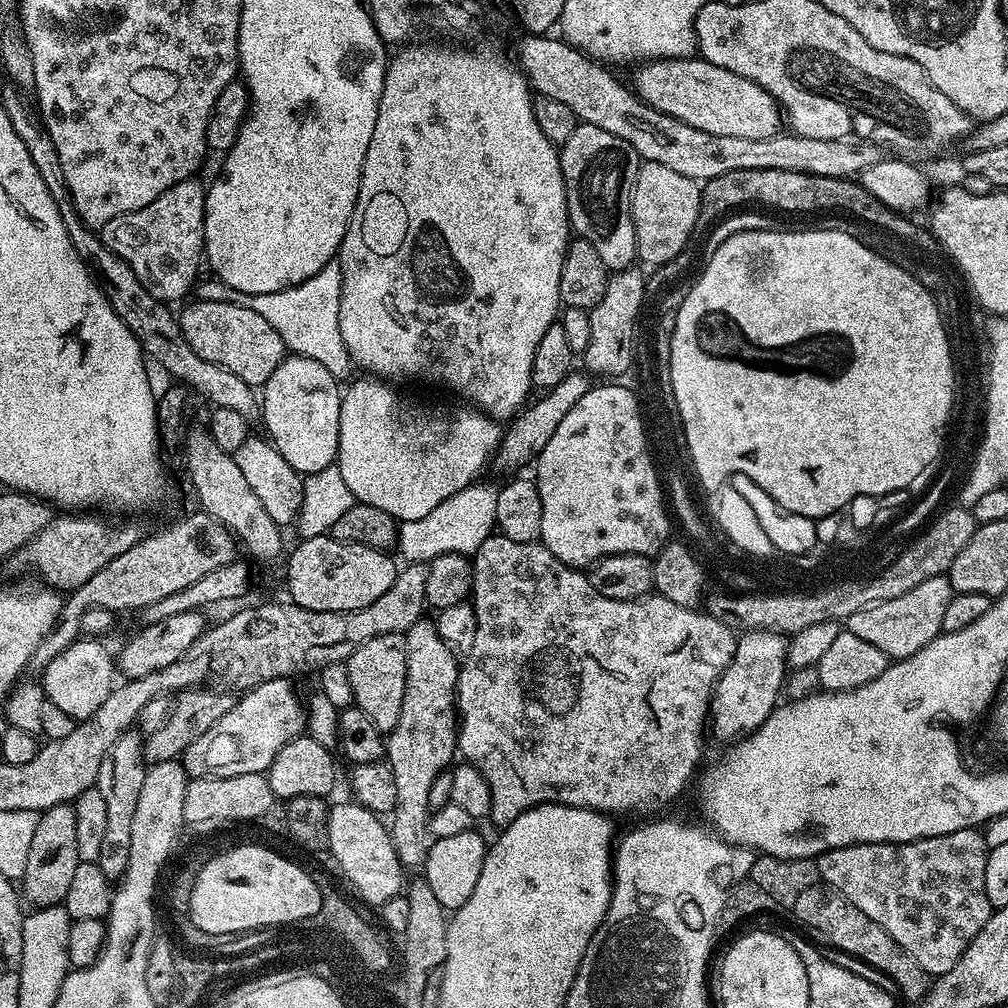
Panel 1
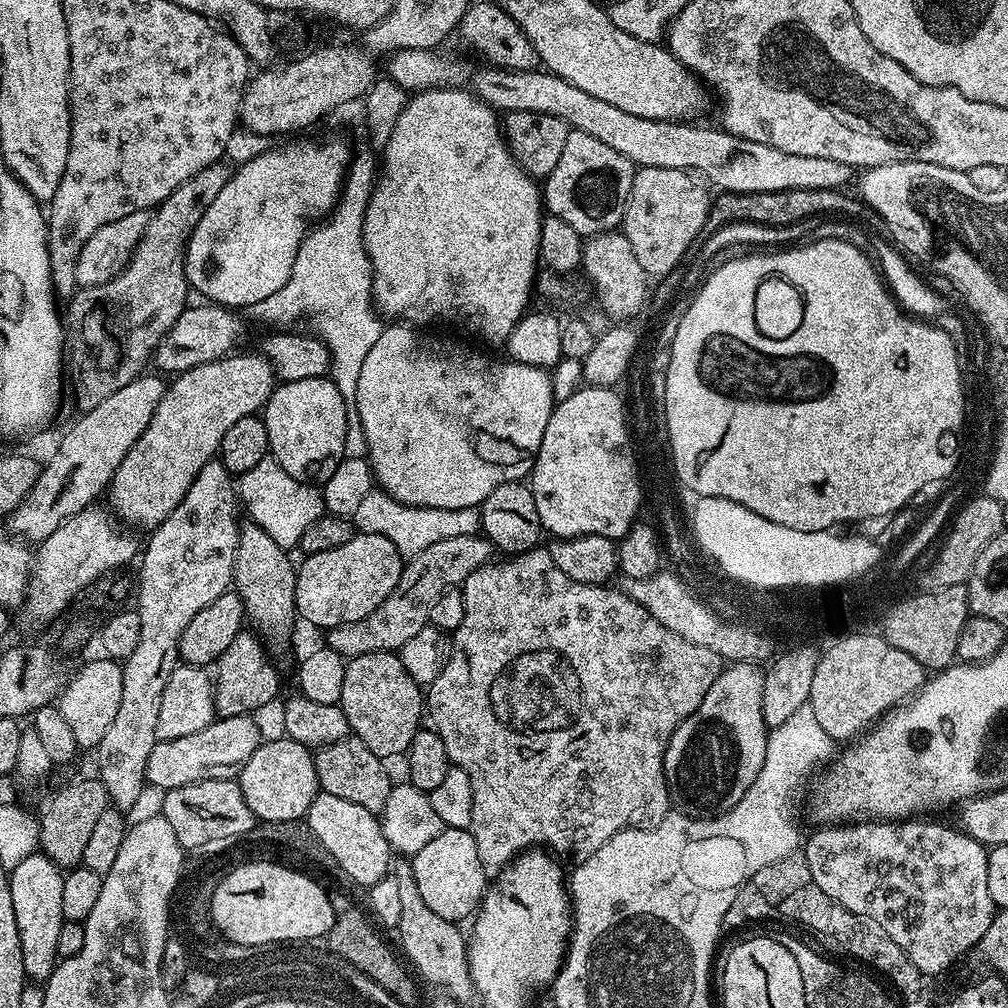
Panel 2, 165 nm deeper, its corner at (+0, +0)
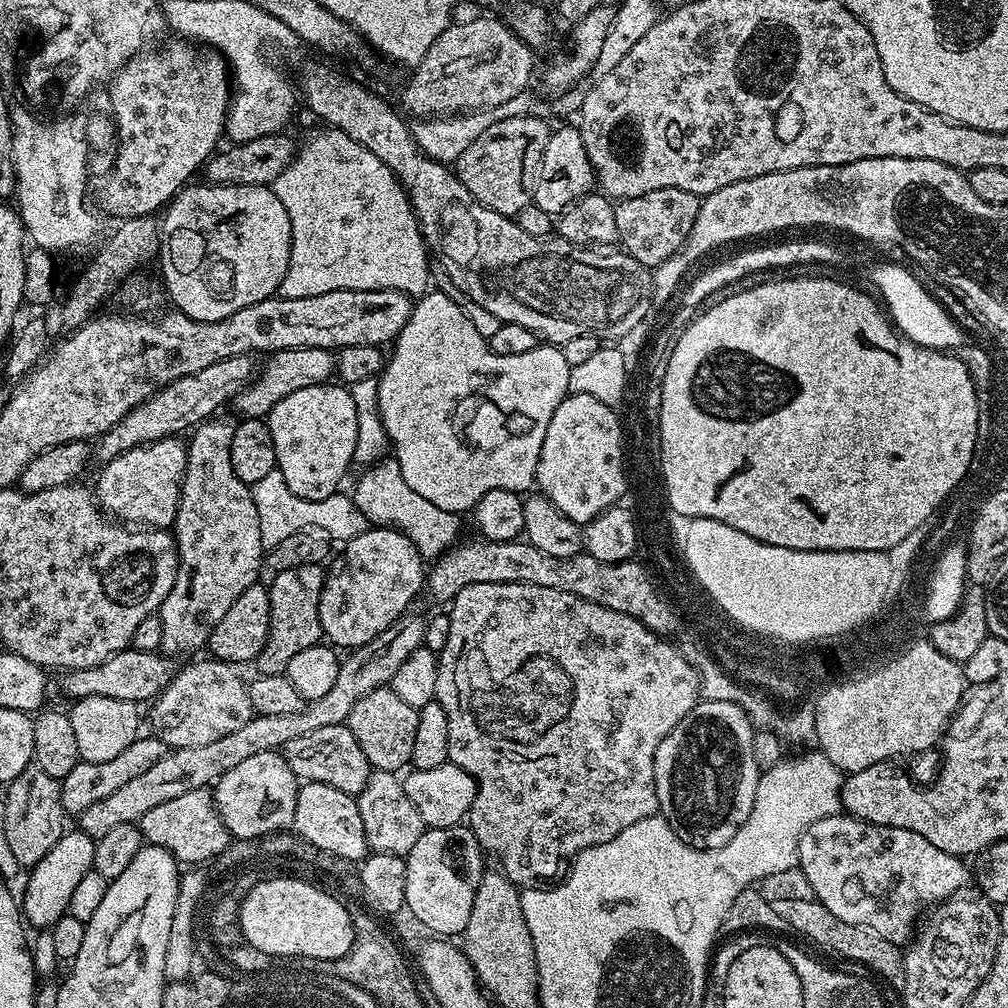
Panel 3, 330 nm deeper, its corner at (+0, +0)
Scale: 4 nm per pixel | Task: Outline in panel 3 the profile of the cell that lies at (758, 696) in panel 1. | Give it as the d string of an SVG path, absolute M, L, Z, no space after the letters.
M710 701L700 703L662 738L662 746L654 754L654 782L658 794L659 815L671 826L674 834L691 848L721 848L738 834L742 822L754 806L761 769L754 762L754 731L751 718L745 714L742 705L734 702Z

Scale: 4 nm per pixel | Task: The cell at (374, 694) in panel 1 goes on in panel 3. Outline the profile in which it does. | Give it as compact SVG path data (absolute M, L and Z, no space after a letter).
M391 686L370 690L370 694L358 698L346 723L354 738L358 738L358 746L362 746L362 754L366 754L373 769L399 773L400 768L409 767L414 754L414 733L418 731L418 711L402 702Z

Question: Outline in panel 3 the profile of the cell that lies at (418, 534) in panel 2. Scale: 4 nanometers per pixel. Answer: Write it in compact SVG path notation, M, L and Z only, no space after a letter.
M395 458L382 459L377 464L369 465L363 472L352 490L351 498L371 525L393 527L401 531L414 542L415 548L426 560L437 559L455 545L461 517L427 502L426 498L411 490L402 478L402 468Z

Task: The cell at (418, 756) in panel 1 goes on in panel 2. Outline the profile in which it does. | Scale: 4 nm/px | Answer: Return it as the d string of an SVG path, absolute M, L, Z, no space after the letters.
M400 858L395 861L394 875L398 882L398 902L402 905L398 935L400 935L400 944L404 947L403 955L407 963L415 969L421 981L429 980L430 983L445 988L448 991L445 993L451 999L457 1002L473 999L474 989L472 975L468 969L465 933L463 936L456 929L459 927L453 921L434 914L434 910L430 910L430 906L422 902L422 894L418 894L418 882L414 882L414 870L407 859Z

